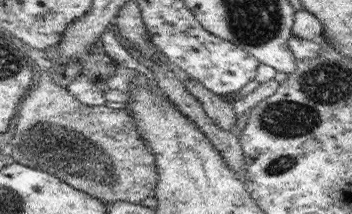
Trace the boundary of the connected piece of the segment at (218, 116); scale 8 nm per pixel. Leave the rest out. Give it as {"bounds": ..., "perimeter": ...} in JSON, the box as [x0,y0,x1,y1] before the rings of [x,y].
{"bounds":[186,77,237,132],"perimeter":[[[192,77],[188,78],[186,89],[199,99],[206,113],[218,124],[218,126],[220,126],[220,128],[232,132],[234,125],[236,125],[237,116],[232,108],[233,104],[231,98],[219,96],[206,89],[204,84]]]}

